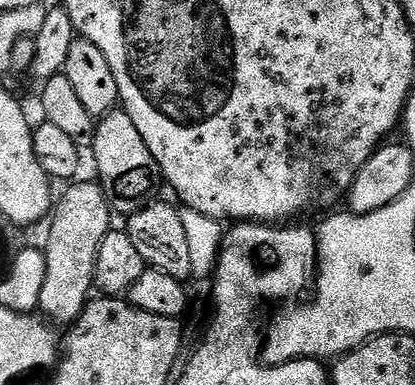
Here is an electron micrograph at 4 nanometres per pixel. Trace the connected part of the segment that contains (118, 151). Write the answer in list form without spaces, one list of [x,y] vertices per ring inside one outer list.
[[[112,111],[106,117],[98,118],[95,136],[89,148],[95,152],[95,169],[99,172],[98,184],[103,186],[103,192],[107,194],[116,214],[136,213],[156,196],[154,193],[158,191],[159,185],[161,186],[163,173],[157,159],[153,159],[145,139],[141,139],[137,123],[133,123],[128,113]]]

